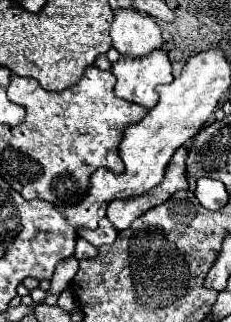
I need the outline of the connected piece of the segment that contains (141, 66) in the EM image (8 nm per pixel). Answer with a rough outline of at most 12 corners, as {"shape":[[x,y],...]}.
{"shape":[[163,49],[113,63],[115,95],[153,109],[155,87],[173,81]]}

